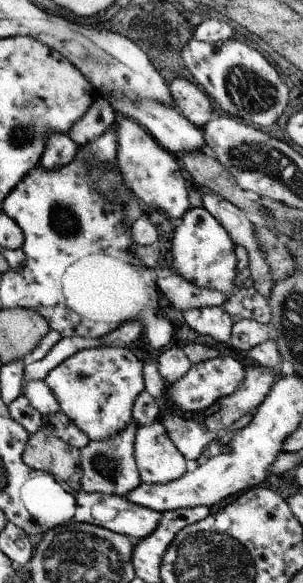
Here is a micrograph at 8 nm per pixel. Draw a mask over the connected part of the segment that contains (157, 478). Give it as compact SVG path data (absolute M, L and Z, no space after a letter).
M160 422L139 426L134 445L134 456L142 483L166 484L187 472L188 462L173 445Z

